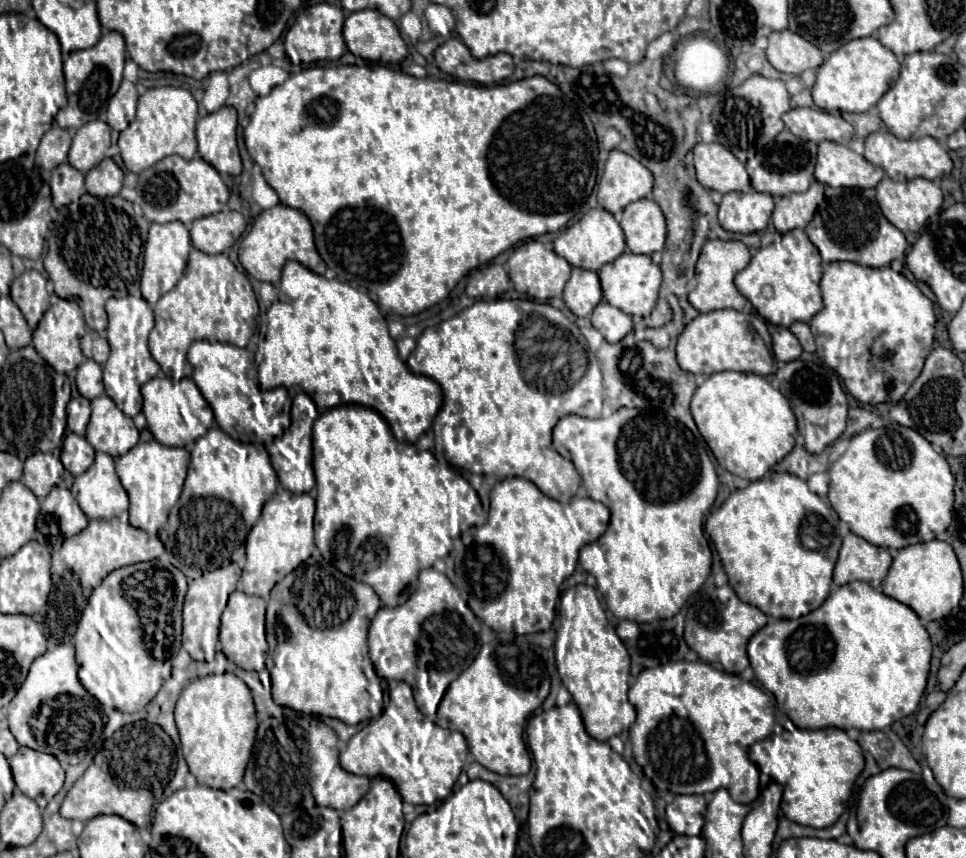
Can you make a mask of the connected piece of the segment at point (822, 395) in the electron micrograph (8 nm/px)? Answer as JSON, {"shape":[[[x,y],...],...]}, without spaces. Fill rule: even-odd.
{"shape":[[[792,360],[786,362],[778,372],[778,388],[788,398],[792,412],[798,420],[798,430],[806,440],[806,450],[812,454],[820,454],[826,446],[830,446],[846,428],[848,402],[846,394],[840,386],[840,380],[832,368],[824,368],[816,362]]]}

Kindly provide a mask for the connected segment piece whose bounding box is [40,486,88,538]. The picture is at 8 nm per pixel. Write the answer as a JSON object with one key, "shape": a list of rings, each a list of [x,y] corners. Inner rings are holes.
{"shape":[[[54,486],[52,492],[40,500],[40,504],[42,504],[40,514],[44,518],[48,518],[48,516],[56,518],[60,534],[64,538],[70,538],[70,536],[78,534],[80,530],[84,530],[84,526],[88,526],[86,514],[80,510],[76,498],[72,496],[72,492],[68,488]]]}

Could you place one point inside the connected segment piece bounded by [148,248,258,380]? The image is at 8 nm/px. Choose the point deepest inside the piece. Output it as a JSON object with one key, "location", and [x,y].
{"location":[213,301]}

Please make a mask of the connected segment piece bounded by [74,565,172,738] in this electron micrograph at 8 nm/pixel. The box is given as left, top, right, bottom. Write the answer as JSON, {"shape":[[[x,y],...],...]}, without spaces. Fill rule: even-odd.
{"shape":[[[134,565],[122,567],[108,574],[108,578],[104,578],[104,582],[90,594],[88,598],[88,606],[82,612],[82,618],[78,622],[76,628],[76,662],[80,666],[78,670],[78,678],[82,682],[82,686],[94,696],[98,698],[102,706],[102,710],[106,715],[107,722],[104,726],[103,735],[110,738],[117,730],[136,722],[142,713],[142,710],[160,690],[160,686],[166,682],[171,676],[171,661],[164,664],[162,661],[156,660],[150,650],[144,646],[143,630],[140,618],[138,618],[137,610],[128,600],[124,600],[122,594],[122,580],[124,576],[130,576],[134,573]]]}

